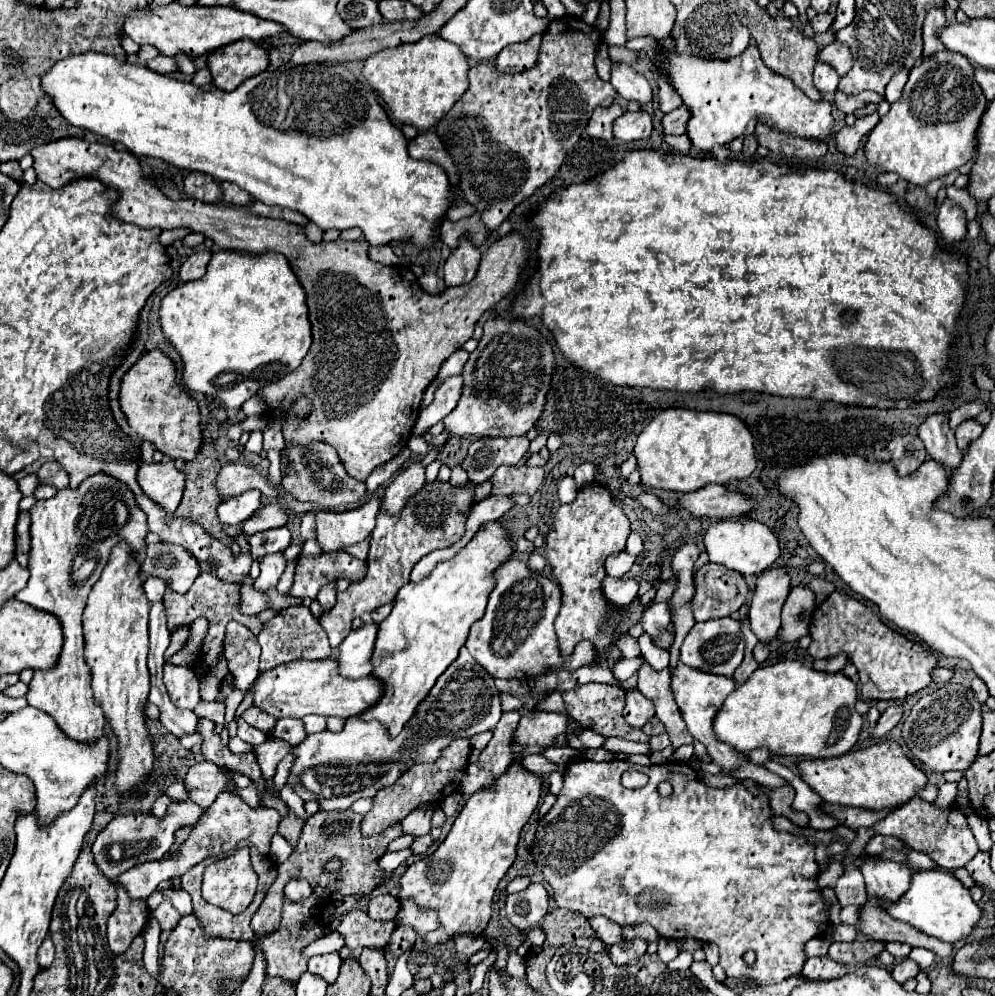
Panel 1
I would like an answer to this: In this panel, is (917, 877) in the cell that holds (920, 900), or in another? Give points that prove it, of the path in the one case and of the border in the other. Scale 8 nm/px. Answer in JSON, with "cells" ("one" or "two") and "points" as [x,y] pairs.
{"cells":"one","points":[[920,889]]}

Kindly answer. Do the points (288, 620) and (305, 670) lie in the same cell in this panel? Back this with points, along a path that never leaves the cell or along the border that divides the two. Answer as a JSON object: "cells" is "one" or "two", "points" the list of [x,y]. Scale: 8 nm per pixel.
{"cells":"two","points":[[259,671],[266,671],[275,668],[276,666],[279,666],[281,663],[296,660],[325,660],[334,657]]}

